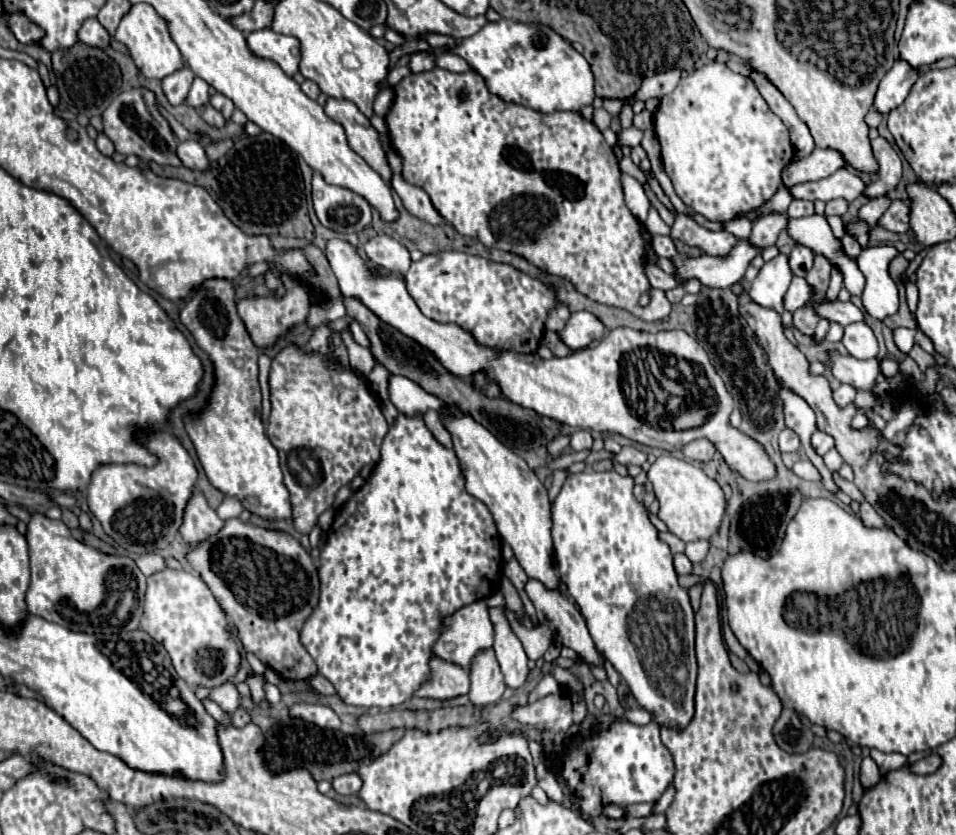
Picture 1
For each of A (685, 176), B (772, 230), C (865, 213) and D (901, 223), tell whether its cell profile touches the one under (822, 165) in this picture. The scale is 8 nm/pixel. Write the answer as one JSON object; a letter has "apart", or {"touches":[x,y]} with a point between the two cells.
{"A":{"touches":[783,171]},"B":"apart","C":"apart","D":"apart"}

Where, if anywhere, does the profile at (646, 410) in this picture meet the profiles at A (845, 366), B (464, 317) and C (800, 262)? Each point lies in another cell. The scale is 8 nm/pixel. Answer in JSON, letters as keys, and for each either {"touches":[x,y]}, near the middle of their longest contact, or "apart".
{"A":"apart","B":{"touches":[459,326]},"C":"apart"}

